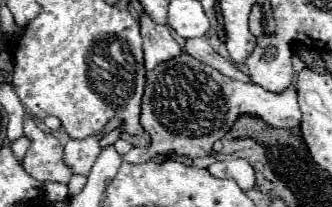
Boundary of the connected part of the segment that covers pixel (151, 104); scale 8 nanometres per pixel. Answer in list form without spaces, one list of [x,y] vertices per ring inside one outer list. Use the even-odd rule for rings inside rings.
[[[182,53],[170,61],[160,63],[146,75],[140,123],[150,135],[152,143],[146,149],[128,151],[128,155],[122,159],[126,163],[146,163],[158,155],[170,153],[186,157],[204,157],[204,153],[210,155],[214,141],[222,139],[240,115],[260,117],[270,127],[298,127],[300,109],[296,101],[296,89],[288,87],[284,93],[276,95],[258,85],[228,79],[214,67]]]

